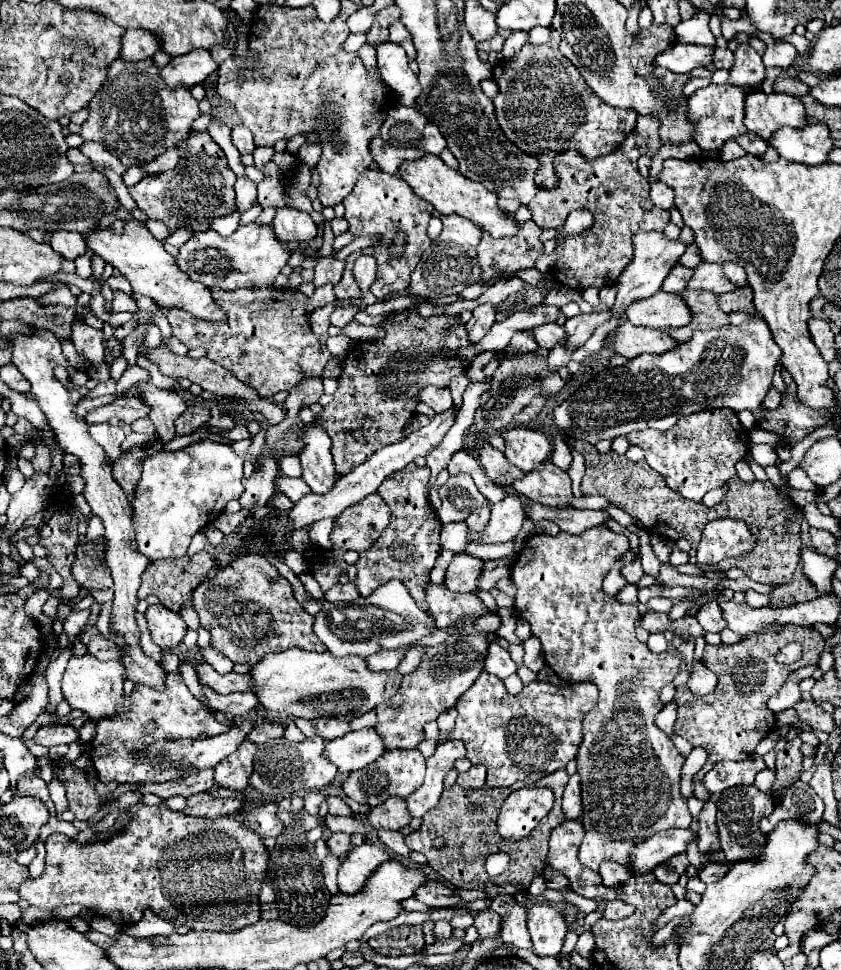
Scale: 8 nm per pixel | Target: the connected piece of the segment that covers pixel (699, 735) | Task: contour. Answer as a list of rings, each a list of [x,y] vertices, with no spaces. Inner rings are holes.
[[[784,626],[778,634],[754,634],[736,644],[706,644],[702,662],[718,676],[718,686],[706,696],[692,694],[688,686],[676,688],[678,718],[674,730],[678,736],[688,740],[692,746],[700,746],[708,752],[708,762],[698,772],[704,776],[720,760],[746,760],[752,756],[758,742],[770,734],[776,718],[768,708],[770,696],[782,688],[786,678],[808,664],[816,664],[824,648],[824,638],[808,626]],[[792,642],[802,644],[802,658],[794,664],[780,664],[776,654]]]

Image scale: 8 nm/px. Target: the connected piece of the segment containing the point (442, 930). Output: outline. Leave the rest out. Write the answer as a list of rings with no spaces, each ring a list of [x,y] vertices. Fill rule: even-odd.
[[[438,920],[434,922],[434,938],[436,940],[446,940],[452,936],[452,926],[448,920]]]

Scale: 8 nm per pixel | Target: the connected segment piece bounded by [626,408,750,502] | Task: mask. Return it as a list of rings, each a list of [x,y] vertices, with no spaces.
[[[730,408],[702,410],[678,420],[670,430],[642,430],[626,436],[630,444],[638,444],[646,452],[646,462],[664,476],[666,484],[686,500],[700,502],[702,496],[718,486],[724,486],[736,476],[736,462],[744,460],[750,448],[748,430],[740,424]]]

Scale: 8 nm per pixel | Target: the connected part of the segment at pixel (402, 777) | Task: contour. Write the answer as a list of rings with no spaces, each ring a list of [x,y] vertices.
[[[398,748],[398,750],[386,750],[376,762],[370,766],[350,772],[346,782],[342,784],[342,790],[348,798],[368,804],[368,806],[378,806],[390,796],[402,796],[406,798],[410,792],[414,792],[424,780],[424,756],[416,748]]]

